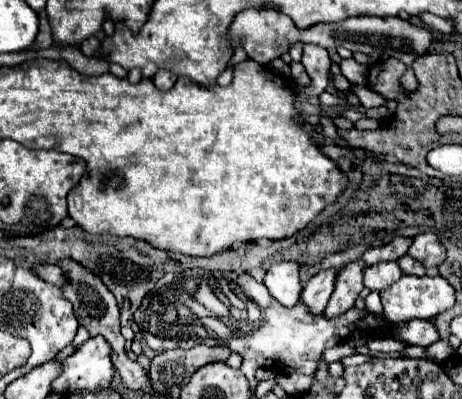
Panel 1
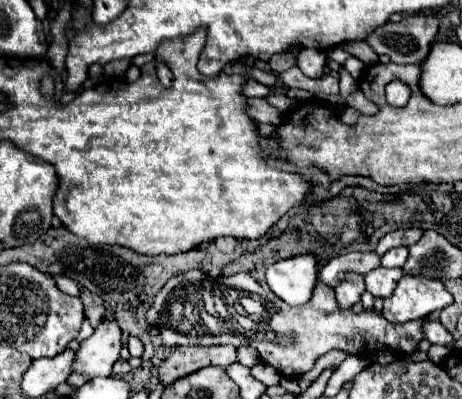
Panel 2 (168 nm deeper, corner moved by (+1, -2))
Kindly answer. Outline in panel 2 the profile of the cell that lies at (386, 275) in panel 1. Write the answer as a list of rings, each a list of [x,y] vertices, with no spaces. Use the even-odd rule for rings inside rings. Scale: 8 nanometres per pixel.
[[[379,267],[379,269],[375,269],[375,271],[371,271],[371,273],[365,275],[365,285],[367,285],[367,291],[373,297],[385,299],[385,297],[389,297],[395,291],[395,285],[397,285],[397,281],[401,277],[403,277],[401,269]]]

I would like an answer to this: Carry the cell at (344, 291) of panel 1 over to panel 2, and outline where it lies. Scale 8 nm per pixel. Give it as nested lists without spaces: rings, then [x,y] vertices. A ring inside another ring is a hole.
[[[347,273],[345,279],[335,287],[337,303],[341,309],[351,309],[355,303],[361,301],[361,295],[365,293],[365,281],[363,275]]]

